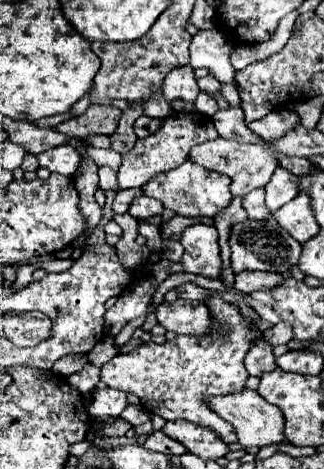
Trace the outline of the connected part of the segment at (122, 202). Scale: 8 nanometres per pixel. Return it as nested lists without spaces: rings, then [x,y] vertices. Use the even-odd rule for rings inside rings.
[[[131,187],[127,191],[119,191],[117,197],[115,197],[115,201],[113,201],[113,211],[115,213],[125,213],[129,209],[131,201],[135,197],[139,197],[139,195],[143,195],[143,189],[141,187]]]

